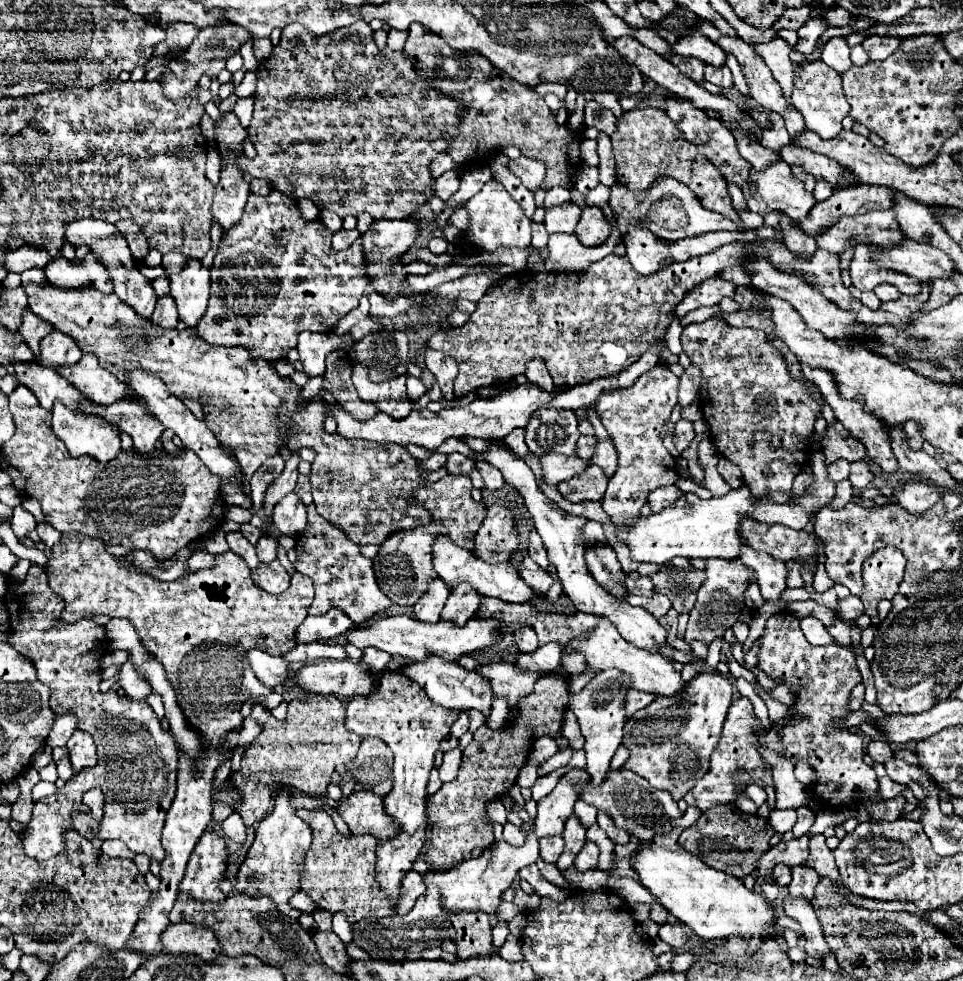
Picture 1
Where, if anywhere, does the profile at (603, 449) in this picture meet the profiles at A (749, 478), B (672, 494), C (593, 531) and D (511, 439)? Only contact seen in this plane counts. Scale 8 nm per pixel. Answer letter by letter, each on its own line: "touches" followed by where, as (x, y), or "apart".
A: apart
B: apart
C: apart
D: apart

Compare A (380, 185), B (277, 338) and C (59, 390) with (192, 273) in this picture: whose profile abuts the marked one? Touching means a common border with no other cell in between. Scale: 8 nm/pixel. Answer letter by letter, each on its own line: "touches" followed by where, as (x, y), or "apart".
A: apart
B: touches (209, 296)
C: apart

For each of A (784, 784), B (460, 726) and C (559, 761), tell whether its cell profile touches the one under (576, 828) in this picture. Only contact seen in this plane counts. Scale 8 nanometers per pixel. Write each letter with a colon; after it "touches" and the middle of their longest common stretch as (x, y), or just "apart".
A: apart
B: apart
C: apart

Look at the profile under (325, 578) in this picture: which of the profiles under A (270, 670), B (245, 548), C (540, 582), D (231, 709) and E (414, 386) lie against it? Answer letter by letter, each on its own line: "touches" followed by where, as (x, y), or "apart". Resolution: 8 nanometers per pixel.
A: apart
B: apart
C: apart
D: touches (313, 587)
E: apart

